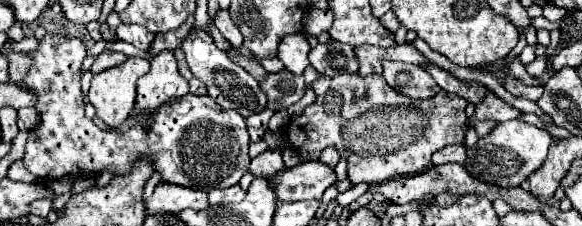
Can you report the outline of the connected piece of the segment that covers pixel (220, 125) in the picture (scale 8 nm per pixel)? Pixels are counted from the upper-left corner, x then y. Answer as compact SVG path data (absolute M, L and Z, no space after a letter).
M47 33L41 41L39 47L31 53L31 69L27 71L23 79L23 87L27 91L33 91L37 95L35 109L41 117L41 121L29 129L27 137L27 147L23 155L23 165L37 177L41 179L61 179L61 177L93 177L103 169L109 169L113 175L125 173L131 169L131 163L143 155L153 157L153 169L161 173L161 181L165 183L177 183L183 187L191 187L197 191L211 191L211 189L225 189L231 185L237 185L243 173L249 167L249 133L245 127L245 119L239 117L237 111L227 111L221 109L209 95L185 95L179 99L173 99L171 103L165 103L151 115L151 129L145 133L139 125L137 119L131 115L127 123L123 123L117 129L103 131L99 129L91 119L85 117L83 113L83 95L81 95L81 65L85 59L85 45L81 39L75 37L65 37L65 35L55 35Z

